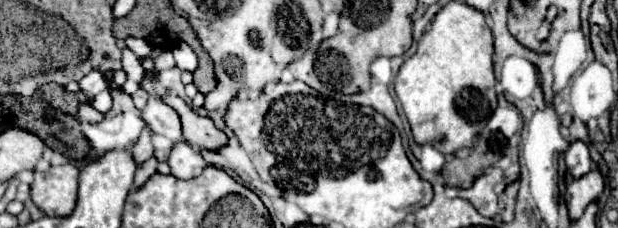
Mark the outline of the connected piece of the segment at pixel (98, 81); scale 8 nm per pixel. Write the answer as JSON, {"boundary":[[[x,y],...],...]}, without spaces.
{"boundary":[[[92,69],[92,71],[80,81],[82,93],[86,93],[86,95],[90,95],[90,97],[98,95],[98,93],[104,91],[106,87],[108,87],[108,85],[106,85],[106,81],[104,81],[104,77],[102,77],[102,71],[98,71],[98,69]]]}

